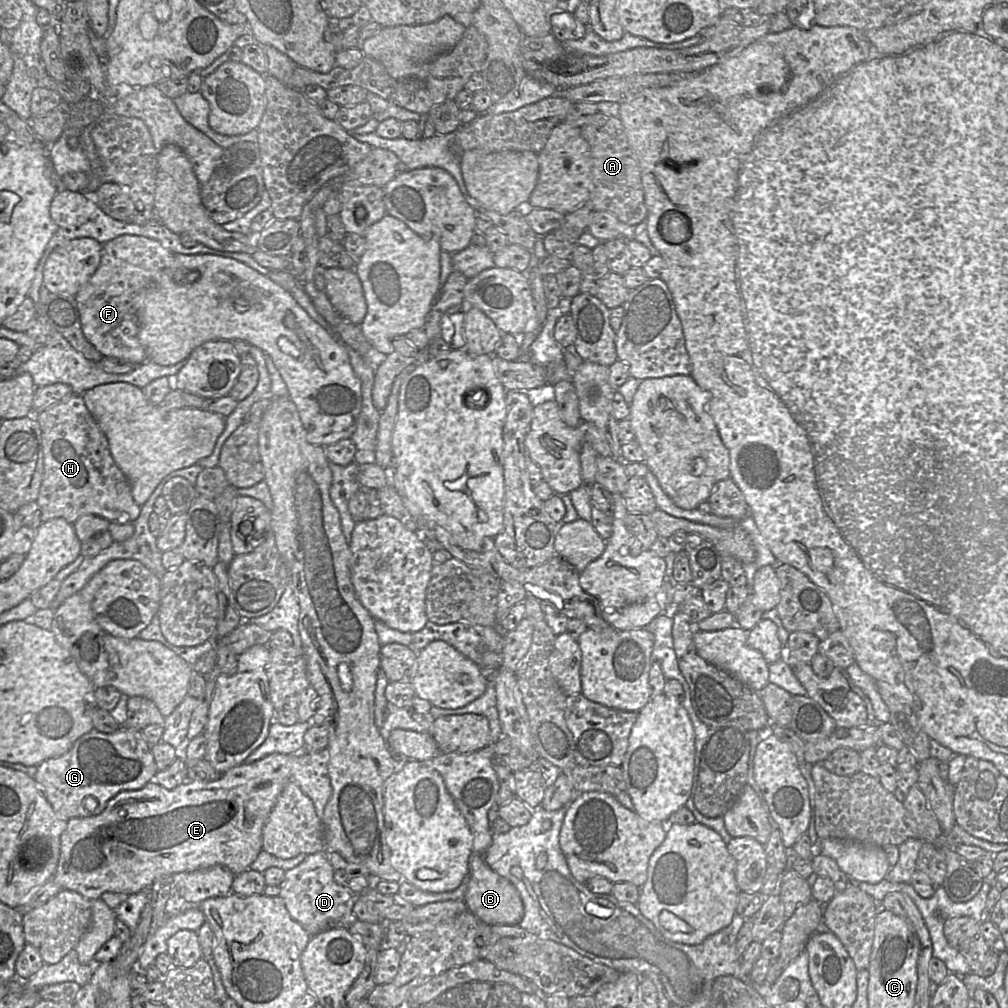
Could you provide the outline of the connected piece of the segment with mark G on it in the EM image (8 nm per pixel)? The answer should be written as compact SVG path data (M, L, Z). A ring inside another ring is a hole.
M121 726L113 733L92 729L77 739L65 754L38 765L34 780L43 790L56 815L69 820L99 815L111 798L121 791L144 787L154 781L157 771L151 745L144 739L141 731ZM89 796L97 800L97 807L91 811L84 806L84 801Z

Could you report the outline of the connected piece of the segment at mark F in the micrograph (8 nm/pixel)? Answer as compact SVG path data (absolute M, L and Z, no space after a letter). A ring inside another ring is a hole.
M121 235L106 242L97 270L75 295L85 338L104 357L123 359L135 365L143 364L147 357L138 338L134 297L161 275L168 275L176 282L185 282L190 272L177 266L174 253L163 247L158 240Z

